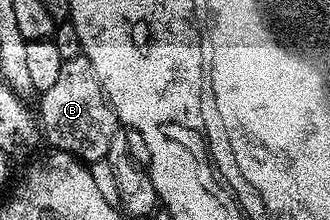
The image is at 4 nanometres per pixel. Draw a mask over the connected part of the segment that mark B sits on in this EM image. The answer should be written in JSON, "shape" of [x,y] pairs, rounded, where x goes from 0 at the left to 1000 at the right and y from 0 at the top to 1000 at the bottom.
{"shape":[[[242,255],[194,282],[182,336],[173,341],[173,368],[145,409],[127,414],[115,445],[112,532],[127,623],[145,645],[145,668],[215,700],[255,745],[309,736],[321,723],[330,655],[342,655],[342,618],[364,605],[367,559],[336,477],[324,468],[324,441],[315,436],[306,382],[264,264]]]}

